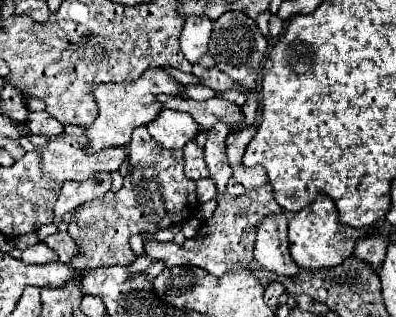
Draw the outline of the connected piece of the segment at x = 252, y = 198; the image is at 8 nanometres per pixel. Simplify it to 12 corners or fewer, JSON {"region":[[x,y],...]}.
{"region":[[270,183],[222,193],[184,245],[150,241],[166,267],[216,277],[252,263],[256,225],[278,209]]}

